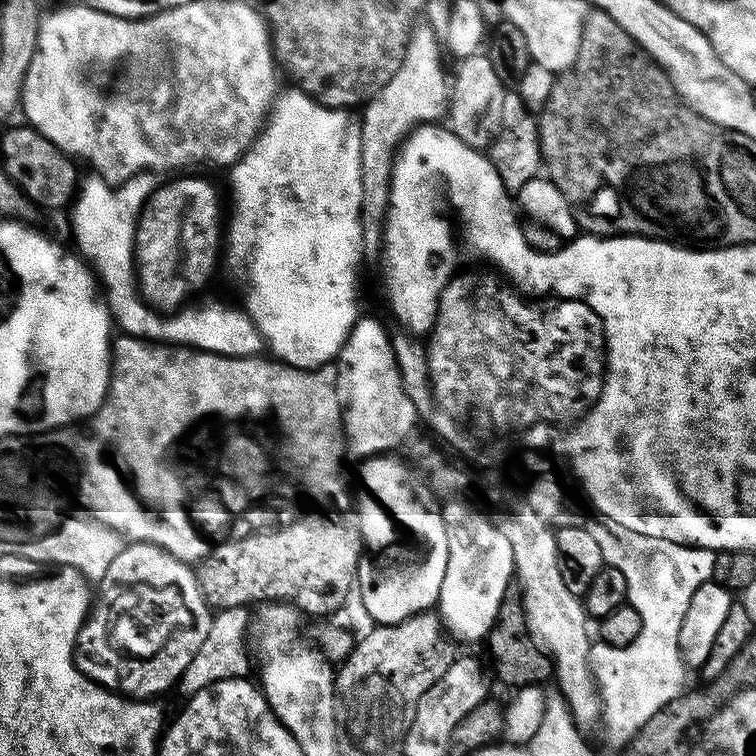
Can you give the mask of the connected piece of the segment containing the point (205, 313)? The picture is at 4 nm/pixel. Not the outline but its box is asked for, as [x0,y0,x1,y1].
[140,300,263,356]

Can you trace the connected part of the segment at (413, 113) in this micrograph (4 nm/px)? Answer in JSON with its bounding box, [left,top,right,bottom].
[360,21,450,261]

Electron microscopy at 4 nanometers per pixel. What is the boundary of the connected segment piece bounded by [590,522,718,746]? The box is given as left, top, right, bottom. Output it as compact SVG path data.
M612 522L600 523L604 524L592 528L594 542L602 550L605 565L624 575L627 603L640 619L634 642L625 648L601 647L600 656L593 655L590 660L600 690L606 734L624 746L662 706L685 691L688 670L679 648L680 628L691 595L700 584L713 579L718 556L710 548L689 548L686 544L634 534Z

